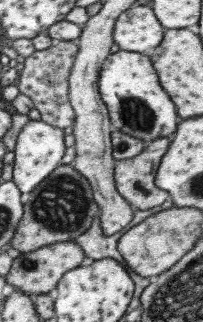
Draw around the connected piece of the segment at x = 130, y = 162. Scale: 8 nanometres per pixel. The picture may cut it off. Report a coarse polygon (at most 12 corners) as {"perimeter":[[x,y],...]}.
{"perimeter":[[154,139],[136,156],[115,162],[120,195],[134,209],[169,198],[155,171],[170,139]]}

